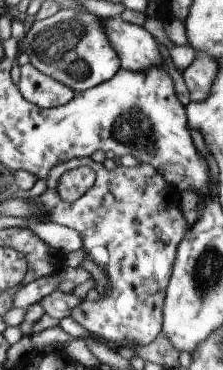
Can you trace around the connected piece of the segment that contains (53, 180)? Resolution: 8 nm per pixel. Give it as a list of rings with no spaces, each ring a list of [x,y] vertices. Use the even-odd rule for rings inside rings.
[[[76,158],[57,165],[48,174],[46,189],[33,199],[33,203],[45,214],[40,221],[54,221],[80,232],[84,238],[84,249],[92,261],[102,267],[108,275],[110,286],[106,286],[103,297],[83,300],[71,316],[89,333],[104,339],[113,348],[122,346],[150,345],[163,331],[164,308],[167,300],[167,289],[174,275],[175,261],[179,245],[190,231],[189,225],[180,211],[180,194],[175,186],[165,180],[152,164],[138,163],[133,168],[119,165],[108,170],[102,163],[91,158]],[[90,166],[97,173],[94,187],[91,187],[80,199],[66,201],[57,190],[61,177],[70,170]]]

